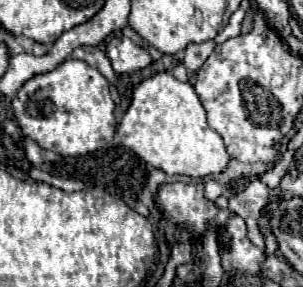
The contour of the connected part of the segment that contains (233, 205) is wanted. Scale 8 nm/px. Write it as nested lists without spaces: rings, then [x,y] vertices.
[[[251,179],[251,183],[237,195],[233,195],[229,199],[229,211],[233,215],[239,215],[245,219],[247,223],[247,231],[249,231],[249,239],[257,245],[257,247],[265,247],[265,239],[257,227],[257,221],[261,217],[261,209],[275,201],[275,199],[281,199],[283,191],[279,187],[271,189],[267,187],[265,183],[261,183],[259,179]]]

